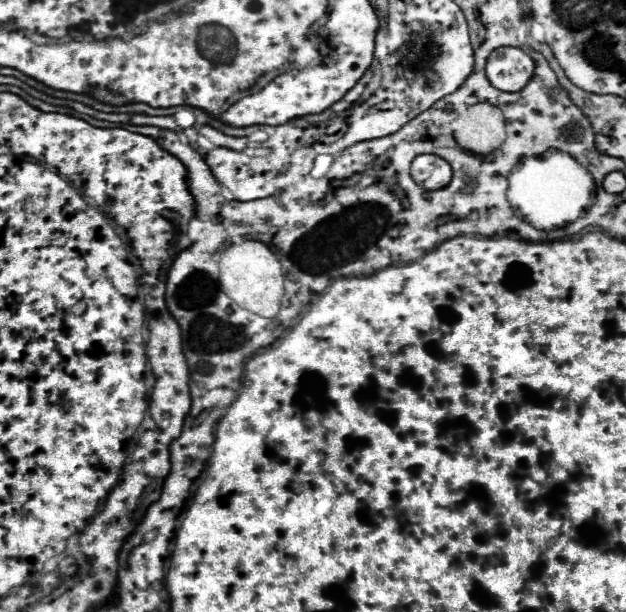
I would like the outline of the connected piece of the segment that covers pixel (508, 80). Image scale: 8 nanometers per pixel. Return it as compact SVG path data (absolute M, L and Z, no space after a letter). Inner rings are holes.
M518 47L494 49L488 57L486 75L500 91L520 91L532 79L534 61Z

